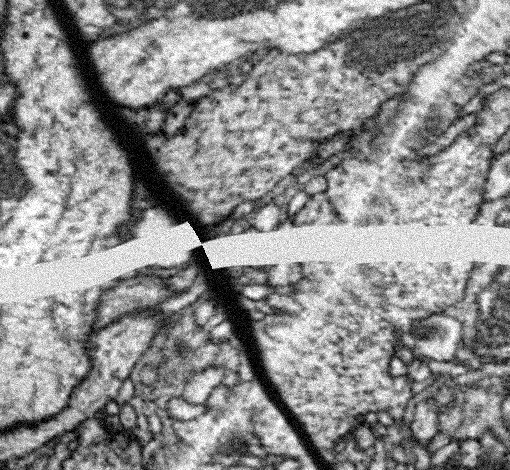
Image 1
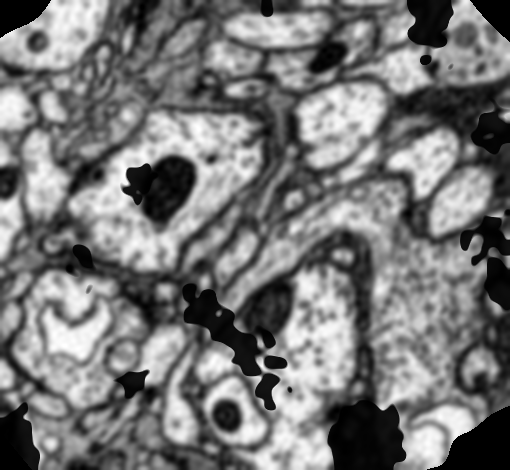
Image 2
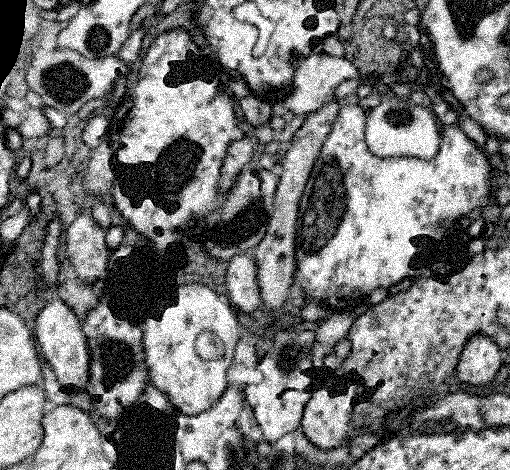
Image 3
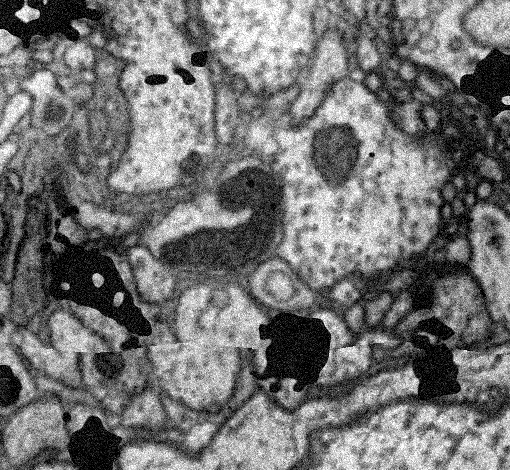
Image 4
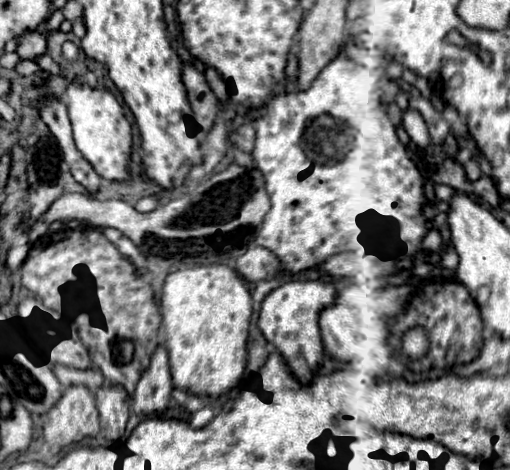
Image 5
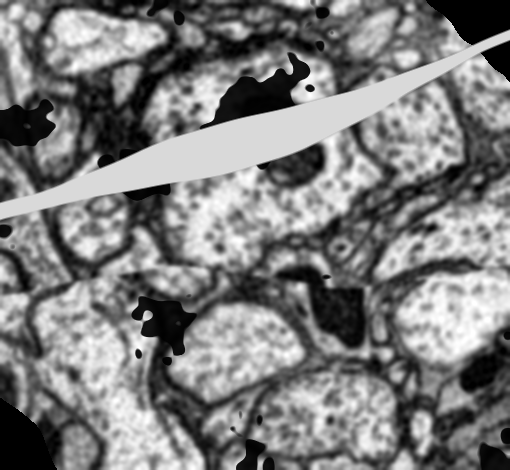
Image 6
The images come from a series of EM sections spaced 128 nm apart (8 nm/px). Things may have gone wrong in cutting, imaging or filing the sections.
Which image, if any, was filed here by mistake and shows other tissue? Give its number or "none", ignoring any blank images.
1

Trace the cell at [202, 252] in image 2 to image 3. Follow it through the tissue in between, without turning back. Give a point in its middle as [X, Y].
[239, 152]

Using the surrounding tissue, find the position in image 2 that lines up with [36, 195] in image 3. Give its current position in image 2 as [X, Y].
[107, 62]

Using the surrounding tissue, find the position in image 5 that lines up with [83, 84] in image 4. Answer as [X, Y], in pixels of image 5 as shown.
[73, 80]

